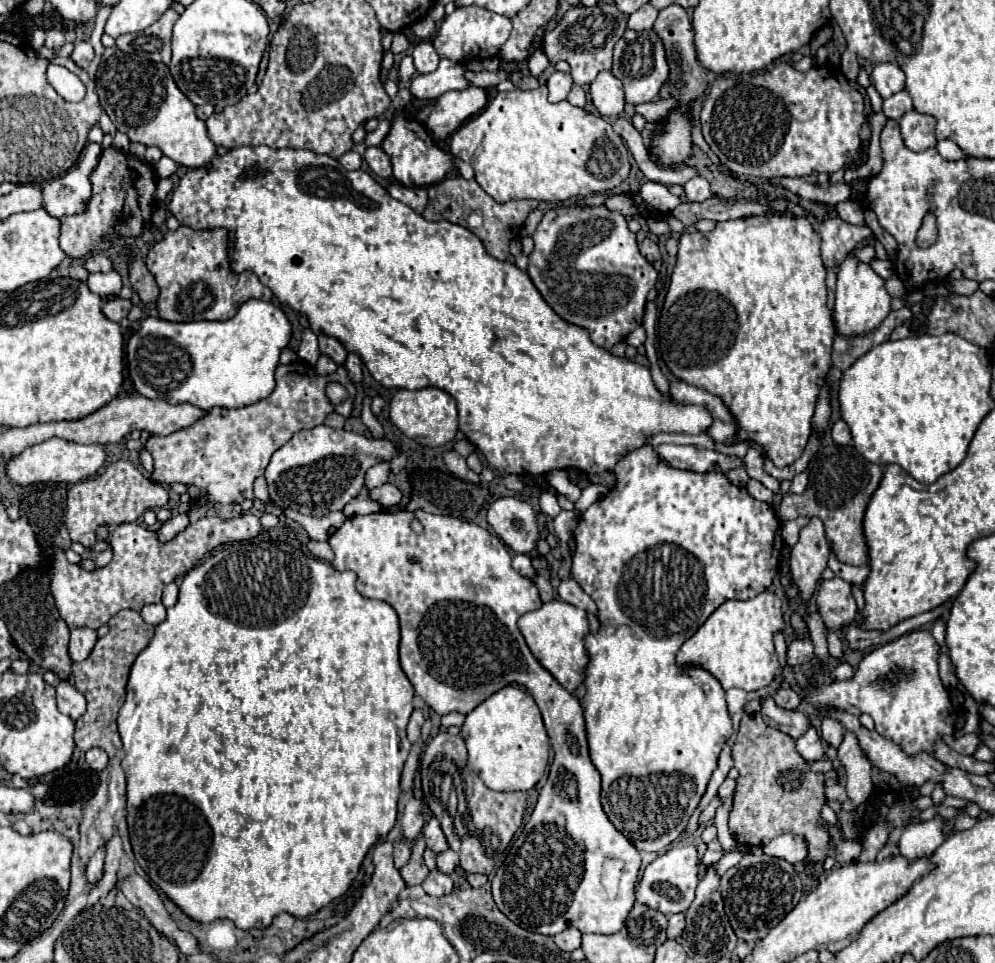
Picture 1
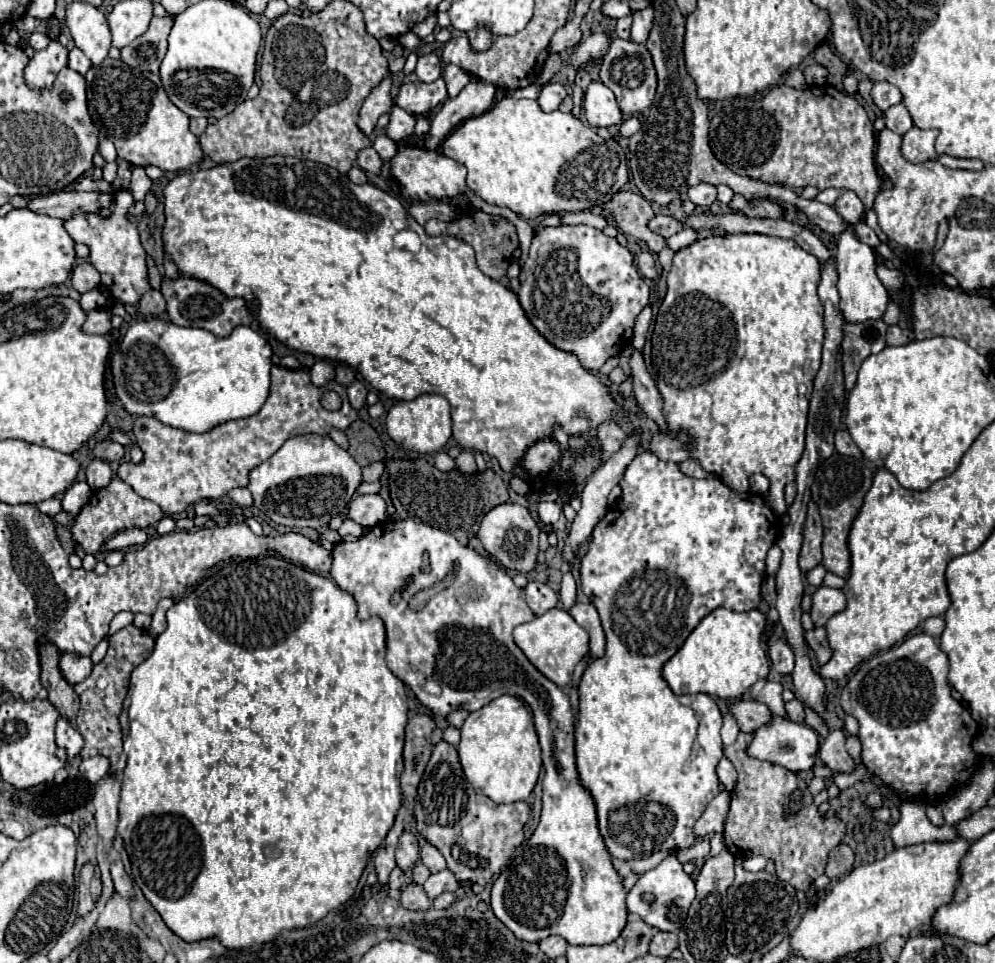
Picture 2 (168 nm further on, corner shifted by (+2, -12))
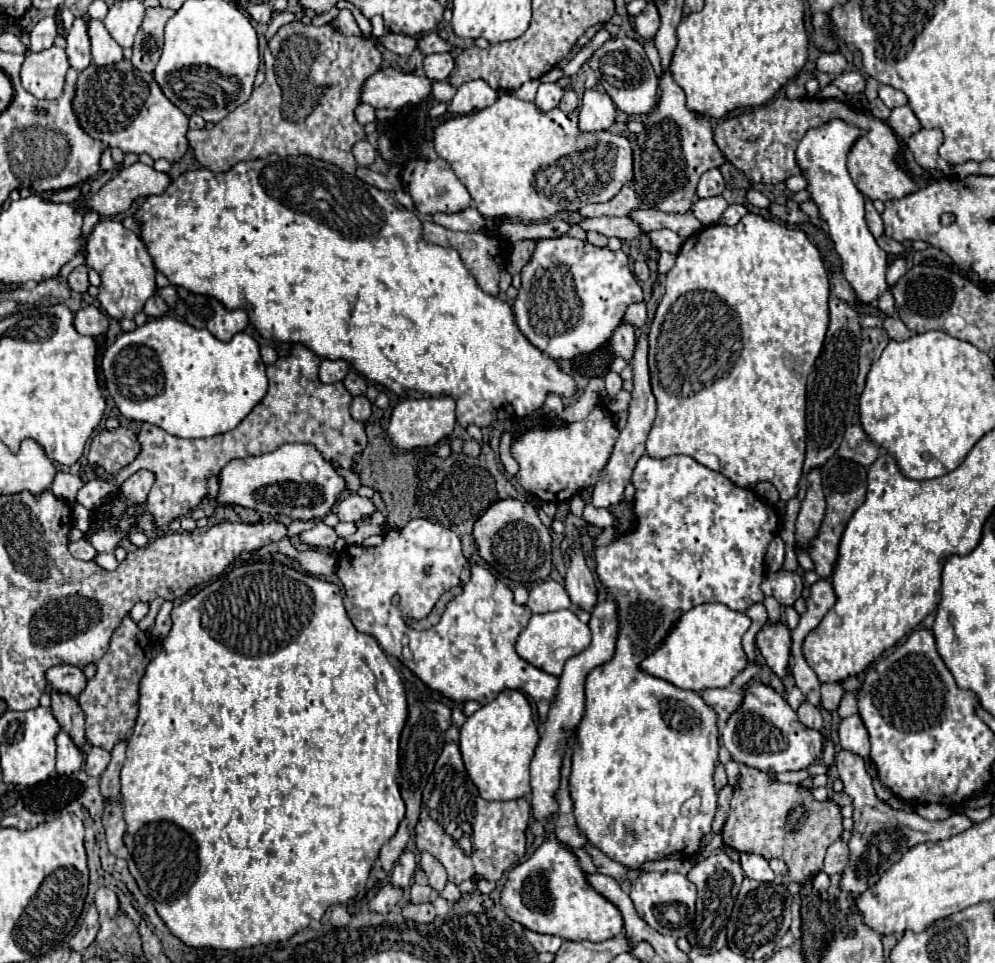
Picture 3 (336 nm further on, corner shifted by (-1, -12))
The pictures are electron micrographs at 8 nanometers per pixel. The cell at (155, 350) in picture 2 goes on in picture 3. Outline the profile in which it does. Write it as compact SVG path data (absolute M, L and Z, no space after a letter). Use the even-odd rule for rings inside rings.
M160 317L160 319L150 319L146 321L142 327L136 327L134 331L130 333L122 333L114 345L110 345L102 357L102 369L104 369L104 375L106 375L106 387L108 387L108 393L112 395L112 399L116 401L120 413L128 419L134 419L134 421L148 421L152 425L158 425L160 429L164 429L166 433L174 435L174 437L186 437L186 439L196 439L196 437L214 437L218 433L228 433L230 429L234 429L264 397L266 397L266 389L268 389L268 377L266 377L266 365L262 363L262 357L260 357L260 345L258 341L248 335L248 333L236 333L232 341L224 343L224 341L218 341L208 329L196 329L184 321L178 321L178 319L172 319L172 317Z

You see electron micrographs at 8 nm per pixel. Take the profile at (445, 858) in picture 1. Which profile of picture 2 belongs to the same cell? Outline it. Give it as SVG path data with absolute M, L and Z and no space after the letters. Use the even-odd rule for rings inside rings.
M445 869L443 873L433 873L433 875L425 881L423 889L425 889L427 897L433 901L433 899L437 899L443 891L457 891L459 885L460 883L455 881L453 873L451 873L449 869Z

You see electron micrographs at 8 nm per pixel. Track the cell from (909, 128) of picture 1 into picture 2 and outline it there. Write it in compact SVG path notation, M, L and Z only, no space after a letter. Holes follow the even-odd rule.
M913 127L903 135L903 157L911 163L921 163L921 161L935 161L935 139L939 131L937 129L919 129Z

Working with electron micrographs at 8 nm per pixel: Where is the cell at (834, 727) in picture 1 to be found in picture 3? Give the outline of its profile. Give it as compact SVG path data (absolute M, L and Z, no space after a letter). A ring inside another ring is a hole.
M840 749L836 753L836 771L838 777L844 783L844 791L852 797L854 801L854 837L848 841L850 845L850 863L840 879L840 889L850 891L850 893L862 893L866 887L874 885L878 877L892 865L896 863L910 847L926 841L940 841L948 839L952 835L958 835L972 825L976 825L970 817L964 813L954 813L952 817L944 821L926 821L918 813L906 813L906 811L894 811L890 809L884 801L880 801L872 789L872 779L864 769L862 757Z

